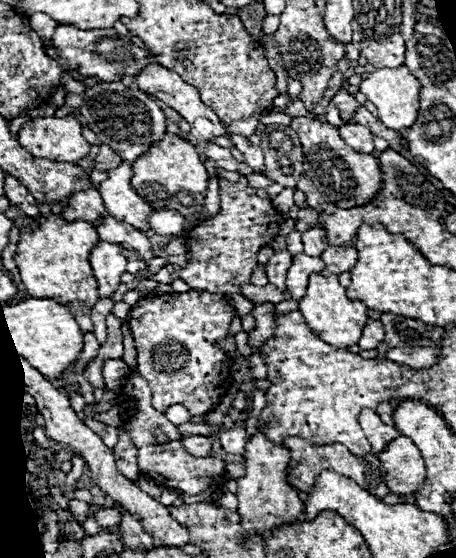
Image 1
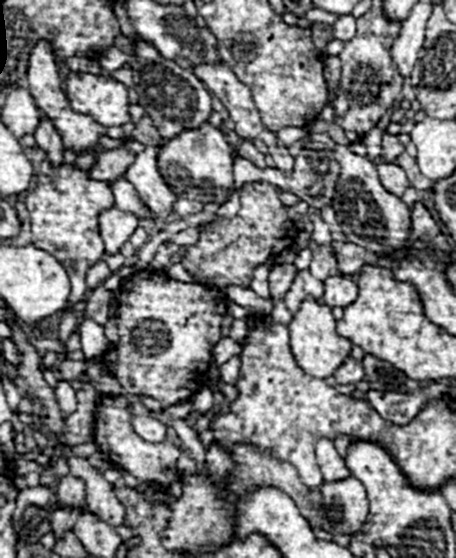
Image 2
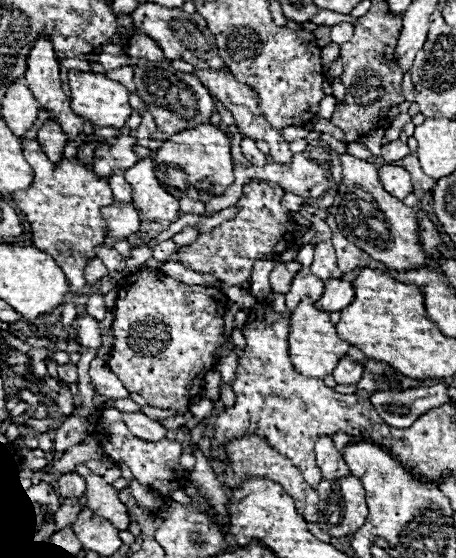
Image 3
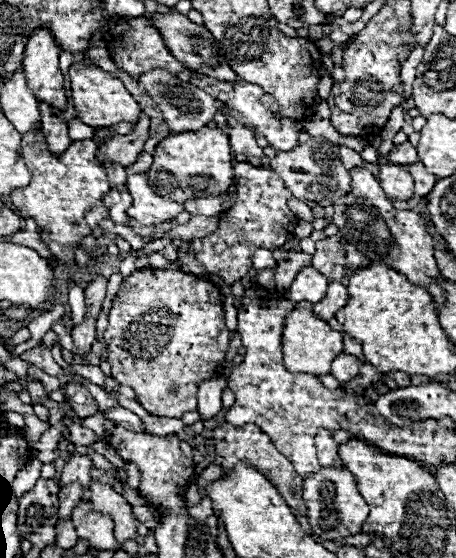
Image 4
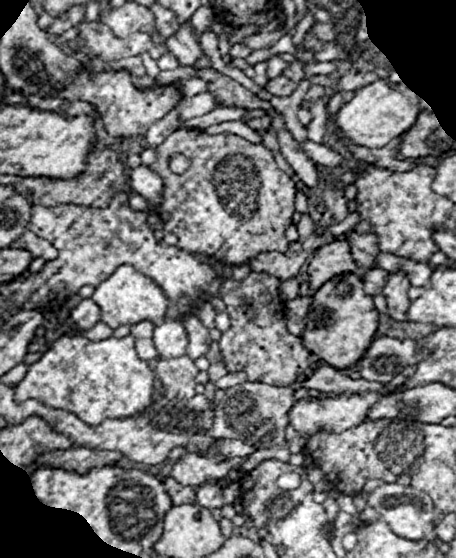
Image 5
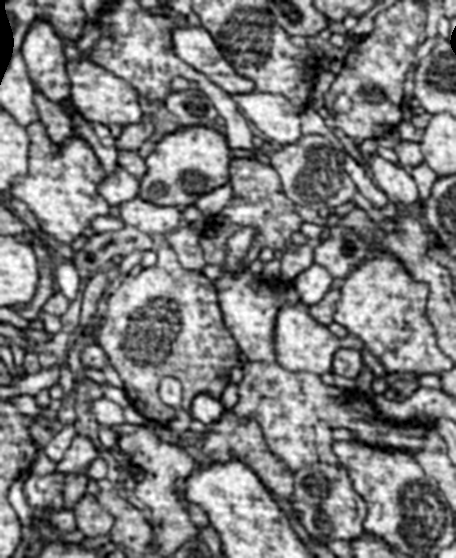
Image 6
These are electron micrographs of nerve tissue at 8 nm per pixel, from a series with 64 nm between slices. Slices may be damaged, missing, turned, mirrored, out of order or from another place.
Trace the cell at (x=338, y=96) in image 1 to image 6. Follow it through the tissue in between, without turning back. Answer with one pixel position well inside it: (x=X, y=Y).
(x=409, y=154)

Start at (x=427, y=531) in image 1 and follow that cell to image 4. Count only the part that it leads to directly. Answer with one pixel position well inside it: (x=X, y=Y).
(x=263, y=530)

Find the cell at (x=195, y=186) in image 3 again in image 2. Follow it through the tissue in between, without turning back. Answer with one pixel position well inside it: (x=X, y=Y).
(x=198, y=165)

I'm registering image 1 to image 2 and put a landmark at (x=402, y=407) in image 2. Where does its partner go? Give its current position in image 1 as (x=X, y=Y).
(x=430, y=356)

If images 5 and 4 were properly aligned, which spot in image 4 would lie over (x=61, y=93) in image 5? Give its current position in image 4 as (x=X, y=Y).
(x=193, y=527)

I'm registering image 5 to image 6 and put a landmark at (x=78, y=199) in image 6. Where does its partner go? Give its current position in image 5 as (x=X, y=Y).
(x=386, y=216)

